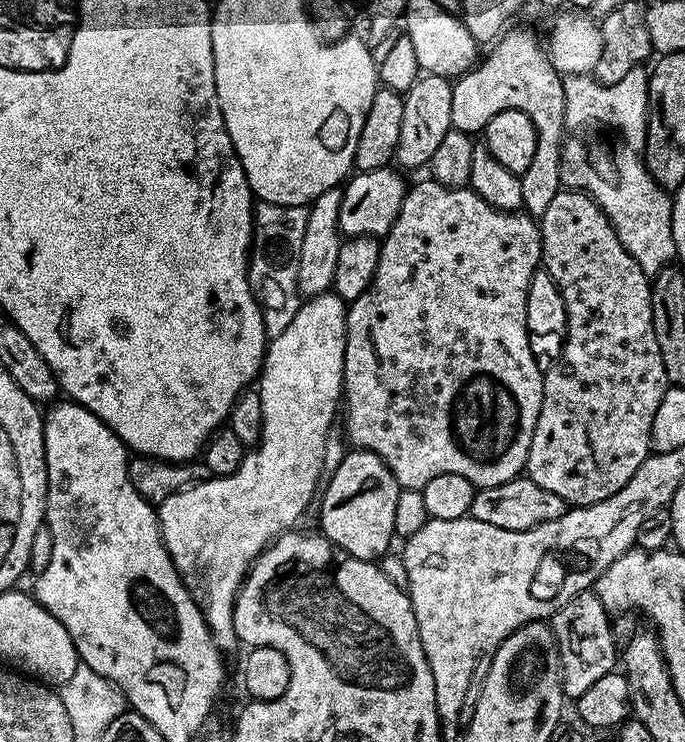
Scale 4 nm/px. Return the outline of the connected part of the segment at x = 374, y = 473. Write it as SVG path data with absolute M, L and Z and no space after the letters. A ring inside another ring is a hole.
M364 448L345 451L344 460L327 477L318 500L319 531L354 558L375 561L391 549L388 547L394 541L394 510L401 490L400 483L378 454Z

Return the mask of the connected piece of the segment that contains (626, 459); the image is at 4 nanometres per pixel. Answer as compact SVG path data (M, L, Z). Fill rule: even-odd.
M558 190L554 198L550 198L550 206L538 218L540 225L540 258L543 271L548 271L547 279L558 286L562 294L562 302L566 306L568 334L564 337L564 349L560 358L551 368L544 372L544 393L542 394L542 410L538 414L538 426L534 426L534 442L530 442L528 455L527 479L532 480L542 490L550 490L550 494L558 494L565 505L585 508L594 502L602 502L610 498L610 494L618 494L634 474L646 462L652 452L652 427L654 414L658 411L658 402L662 402L662 394L666 394L669 382L666 378L666 366L662 366L662 350L658 350L658 338L654 338L654 322L652 321L652 286L650 277L630 258L626 246L618 242L618 234L606 214L594 203L585 192Z

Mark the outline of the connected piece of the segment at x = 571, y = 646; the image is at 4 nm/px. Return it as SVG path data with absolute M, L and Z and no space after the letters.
M592 590L574 594L574 598L570 598L566 606L559 608L550 618L550 627L560 648L560 681L569 701L574 702L586 694L598 678L617 671L618 644L616 648L616 636L608 620L611 620L610 614Z

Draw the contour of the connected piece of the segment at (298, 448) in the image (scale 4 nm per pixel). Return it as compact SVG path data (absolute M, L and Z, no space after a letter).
M331 290L323 292L321 296L309 296L301 303L300 309L294 314L292 321L283 325L271 337L268 351L264 354L264 367L260 369L260 375L258 377L258 391L262 398L262 434L260 435L259 442L251 450L245 451L244 460L240 463L238 470L234 474L230 474L229 476L213 476L211 480L201 480L197 483L189 484L187 488L183 488L180 492L170 494L170 498L166 498L158 505L160 536L164 539L166 550L174 562L174 566L186 586L186 590L192 595L197 606L200 607L200 613L204 616L204 621L214 638L214 642L220 647L220 651L225 654L231 653L231 648L234 646L237 647L238 644L232 619L234 618L236 596L240 593L240 587L244 584L244 578L248 575L248 569L251 568L253 562L263 554L264 549L273 540L279 538L283 532L295 529L299 525L296 523L303 518L304 511L311 504L313 507L314 497L321 487L322 473L324 472L324 455L326 454L326 438L328 437L329 430L334 427L335 420L332 419L335 416L337 419L338 405L341 403L342 393L344 391L344 359L346 358L348 310L349 305L346 301Z

